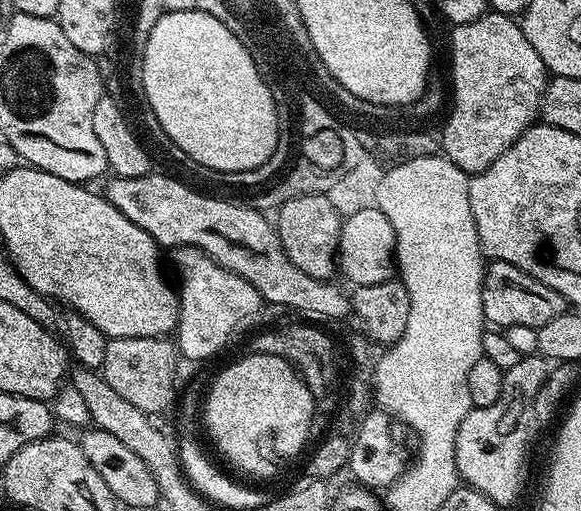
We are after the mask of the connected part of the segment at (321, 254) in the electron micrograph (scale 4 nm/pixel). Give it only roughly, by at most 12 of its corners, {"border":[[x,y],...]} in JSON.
{"border":[[323,194],[279,207],[279,241],[309,278],[337,272],[341,217]]}

